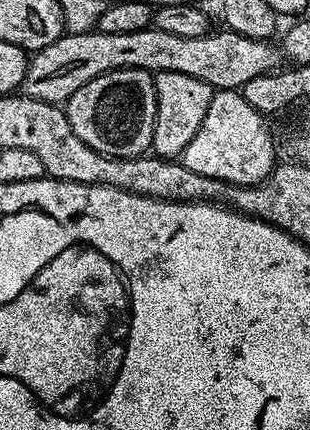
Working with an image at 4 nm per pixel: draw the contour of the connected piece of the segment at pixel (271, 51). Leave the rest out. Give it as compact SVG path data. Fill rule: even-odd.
M151 25L136 33L104 33L97 29L79 35L63 33L44 49L30 55L28 73L21 90L28 97L45 103L65 104L88 81L109 71L144 69L151 73L188 73L220 91L241 89L254 77L268 75L279 66L280 51L265 39L240 37L225 29L211 30L200 37L176 37ZM274 46L274 47L273 47Z

